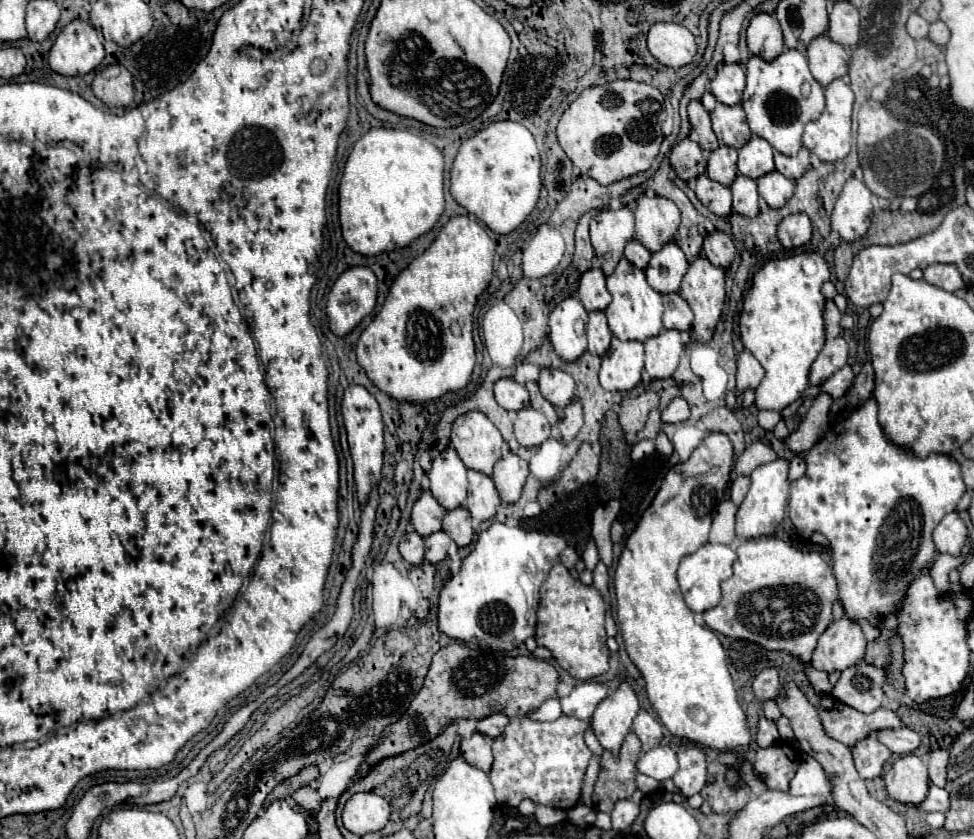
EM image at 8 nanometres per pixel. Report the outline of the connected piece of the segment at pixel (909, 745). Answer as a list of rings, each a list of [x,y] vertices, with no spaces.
[[[905,726],[899,730],[879,730],[877,740],[897,756],[911,754],[919,746],[919,734]]]

